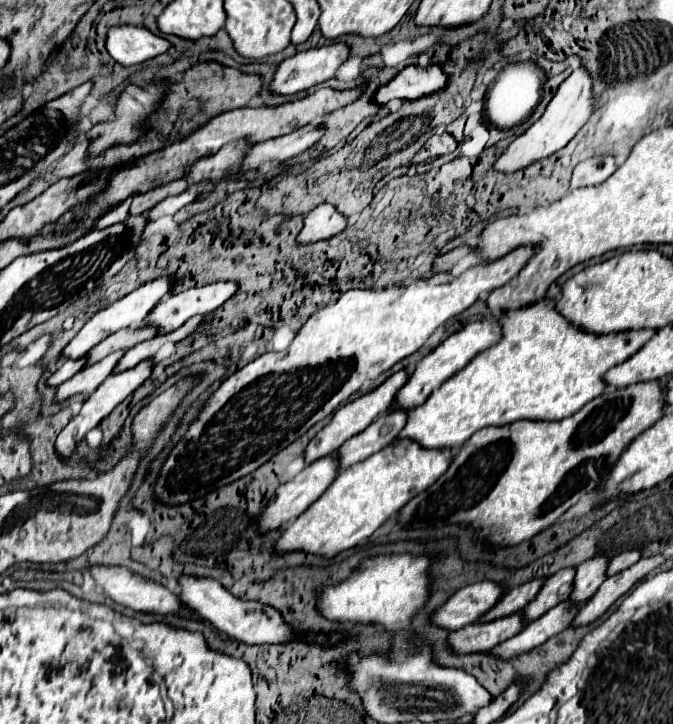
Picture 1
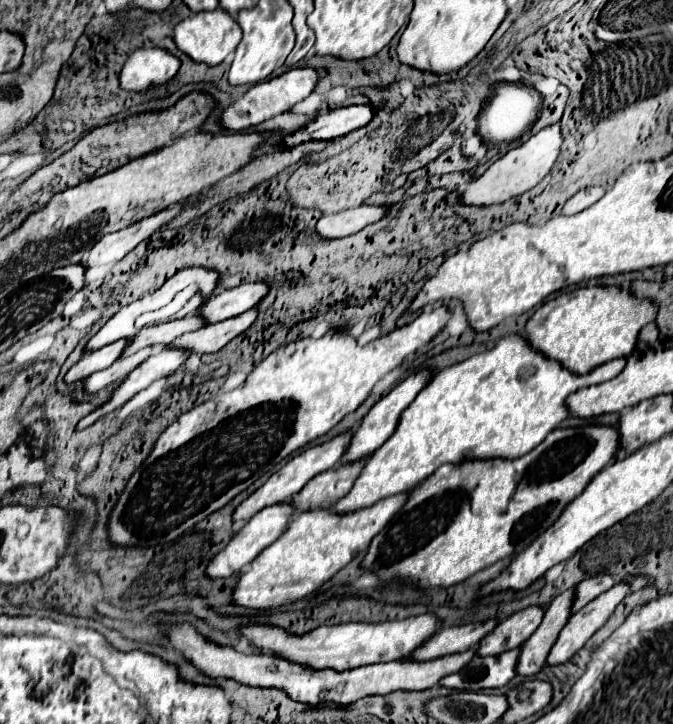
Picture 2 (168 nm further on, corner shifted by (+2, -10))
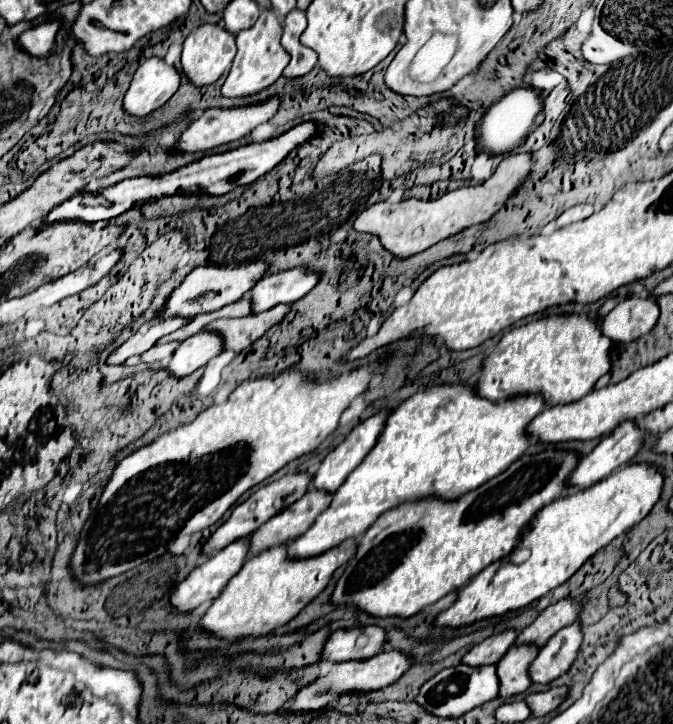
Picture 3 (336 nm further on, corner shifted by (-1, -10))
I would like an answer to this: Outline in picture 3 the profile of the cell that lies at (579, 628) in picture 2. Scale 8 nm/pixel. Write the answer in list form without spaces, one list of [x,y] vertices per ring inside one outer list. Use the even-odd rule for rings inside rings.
[[[574,622],[558,630],[546,646],[538,652],[536,660],[528,668],[528,676],[534,684],[548,684],[562,676],[574,662],[582,644],[582,626]]]

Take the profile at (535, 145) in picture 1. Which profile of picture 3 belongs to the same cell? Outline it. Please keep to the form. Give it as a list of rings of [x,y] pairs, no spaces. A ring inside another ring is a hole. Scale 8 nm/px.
[[[516,154],[508,156],[500,162],[492,178],[488,178],[484,184],[478,186],[466,186],[452,192],[446,192],[438,200],[404,200],[398,204],[392,202],[378,202],[358,214],[354,220],[356,230],[364,230],[368,234],[376,234],[382,242],[382,246],[398,260],[406,260],[414,254],[420,254],[434,246],[440,240],[446,240],[464,228],[482,224],[492,218],[494,212],[498,212],[508,196],[518,188],[518,184],[528,176],[530,170],[530,154]]]

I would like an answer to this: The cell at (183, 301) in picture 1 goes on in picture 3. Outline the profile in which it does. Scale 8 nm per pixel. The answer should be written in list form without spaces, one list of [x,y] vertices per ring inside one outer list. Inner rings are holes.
[[[304,266],[264,276],[254,286],[254,290],[250,290],[252,308],[254,312],[262,312],[270,310],[276,304],[294,304],[296,300],[304,298],[318,282],[320,274]]]

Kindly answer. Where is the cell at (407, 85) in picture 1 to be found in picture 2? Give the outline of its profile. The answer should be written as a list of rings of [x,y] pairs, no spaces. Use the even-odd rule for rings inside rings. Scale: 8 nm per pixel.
[[[373,104],[337,108],[333,112],[321,114],[315,122],[297,130],[295,134],[285,136],[283,144],[297,146],[305,140],[333,140],[333,138],[349,134],[361,126],[367,126],[375,114],[377,114],[377,108]]]

